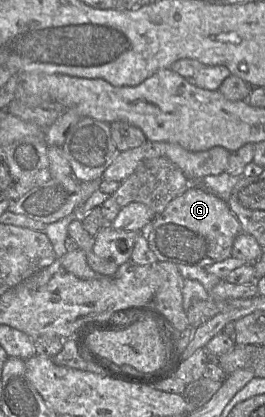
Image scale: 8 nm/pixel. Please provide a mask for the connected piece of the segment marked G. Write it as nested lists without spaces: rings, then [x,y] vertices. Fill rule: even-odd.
[[[193,185],[174,198],[162,213],[154,215],[139,233],[146,238],[150,249],[159,261],[208,267],[232,256],[234,240],[241,232],[243,232],[241,224],[226,201],[200,185]]]

